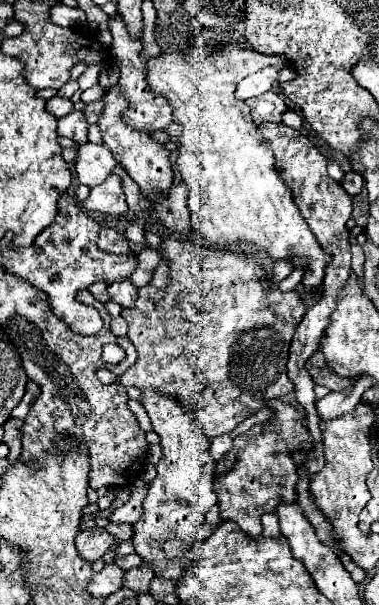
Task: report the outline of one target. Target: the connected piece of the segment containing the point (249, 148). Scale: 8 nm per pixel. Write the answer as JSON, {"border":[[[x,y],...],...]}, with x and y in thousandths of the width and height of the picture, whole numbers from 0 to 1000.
{"border":[[[496,38],[496,48],[470,55],[470,68],[449,68],[433,78],[433,88],[401,94],[391,101],[391,147],[438,160],[459,180],[454,193],[475,203],[480,220],[470,226],[470,263],[464,279],[480,299],[496,306],[496,349],[507,372],[528,382],[528,388],[570,412],[649,412],[681,408],[702,412],[723,428],[770,425],[781,441],[802,441],[807,455],[797,461],[802,471],[839,474],[855,461],[855,445],[871,435],[871,421],[839,408],[834,388],[813,379],[792,349],[770,332],[765,312],[749,306],[744,293],[723,273],[723,253],[697,226],[681,220],[681,207],[665,200],[654,174],[644,167],[617,164],[623,140],[660,121],[686,117],[697,111],[728,109],[734,116],[765,111],[765,104],[739,91],[691,91],[665,81],[617,81],[617,74],[580,55],[559,55],[544,48],[517,48]]]}

